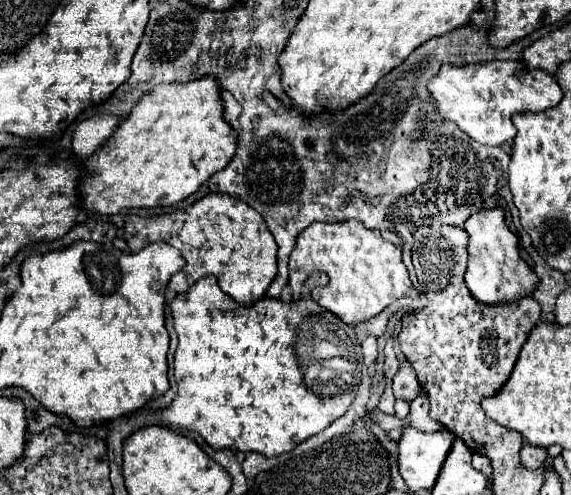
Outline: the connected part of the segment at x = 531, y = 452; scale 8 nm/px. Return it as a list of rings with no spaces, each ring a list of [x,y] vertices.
[[[523,444],[523,448],[521,448],[521,462],[523,462],[523,466],[527,470],[537,470],[539,466],[543,466],[545,458],[547,458],[547,450],[539,450],[535,446]]]

